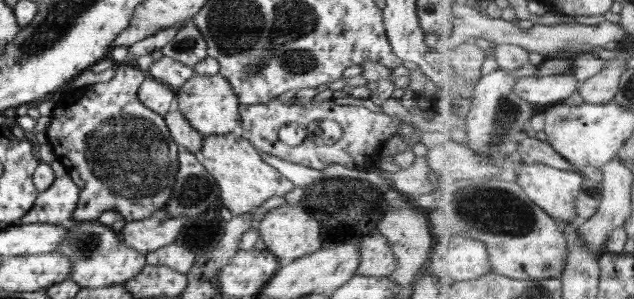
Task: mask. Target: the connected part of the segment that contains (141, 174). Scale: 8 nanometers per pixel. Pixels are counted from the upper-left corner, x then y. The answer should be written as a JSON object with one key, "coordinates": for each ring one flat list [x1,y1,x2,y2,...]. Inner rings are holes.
{"coordinates":[[134,63,117,65,110,81,83,83,54,108,46,136,56,160,62,163,79,189,72,220,90,222,98,220,104,211,118,211,126,223,141,221,159,214,168,203,179,171,178,146,172,140,165,119,138,100,138,89,146,77,146,72]]}

